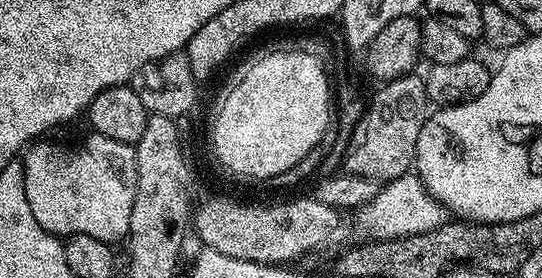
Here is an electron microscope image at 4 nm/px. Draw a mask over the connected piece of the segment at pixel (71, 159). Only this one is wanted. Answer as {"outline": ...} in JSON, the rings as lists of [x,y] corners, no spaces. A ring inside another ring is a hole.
{"outline":[[[101,133],[89,134],[81,145],[55,145],[48,141],[52,139],[44,139],[23,154],[26,199],[34,219],[47,233],[81,233],[109,243],[123,242],[128,236],[138,183],[136,150]]]}

